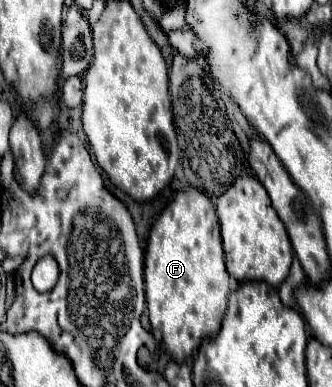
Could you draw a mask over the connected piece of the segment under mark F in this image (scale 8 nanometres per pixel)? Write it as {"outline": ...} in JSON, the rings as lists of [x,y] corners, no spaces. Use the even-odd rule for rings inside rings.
{"outline":[[[189,186],[175,192],[173,200],[167,204],[167,208],[163,208],[149,232],[145,252],[145,296],[149,308],[149,322],[159,334],[167,352],[177,362],[183,362],[187,356],[191,356],[199,348],[203,338],[213,336],[221,328],[221,320],[225,316],[229,296],[229,272],[225,268],[219,230],[221,224],[217,220],[211,200],[203,192],[197,192],[197,188]]]}

